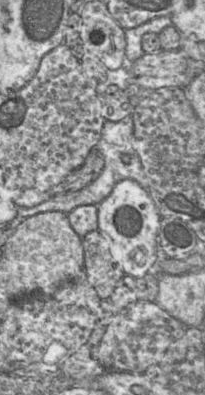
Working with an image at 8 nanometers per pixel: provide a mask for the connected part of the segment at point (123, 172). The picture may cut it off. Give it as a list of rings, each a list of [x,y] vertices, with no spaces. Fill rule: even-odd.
[[[132,114],[120,121],[106,120],[96,149],[104,158],[103,170],[97,178],[86,187],[71,194],[53,196],[34,207],[18,208],[16,221],[49,211],[61,211],[68,214],[78,206],[99,205],[112,192],[114,186],[124,179],[136,181],[149,193],[148,178],[145,175],[141,158],[135,149],[134,120]]]

